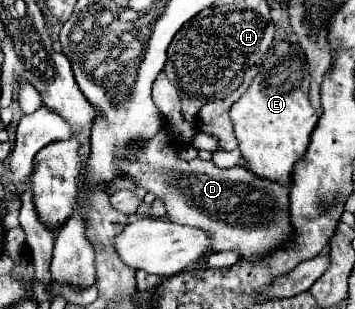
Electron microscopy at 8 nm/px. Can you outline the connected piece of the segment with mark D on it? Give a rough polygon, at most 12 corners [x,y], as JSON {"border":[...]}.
{"border":[[165,132],[119,170],[215,252],[257,260],[291,236],[287,188],[183,162]]}

